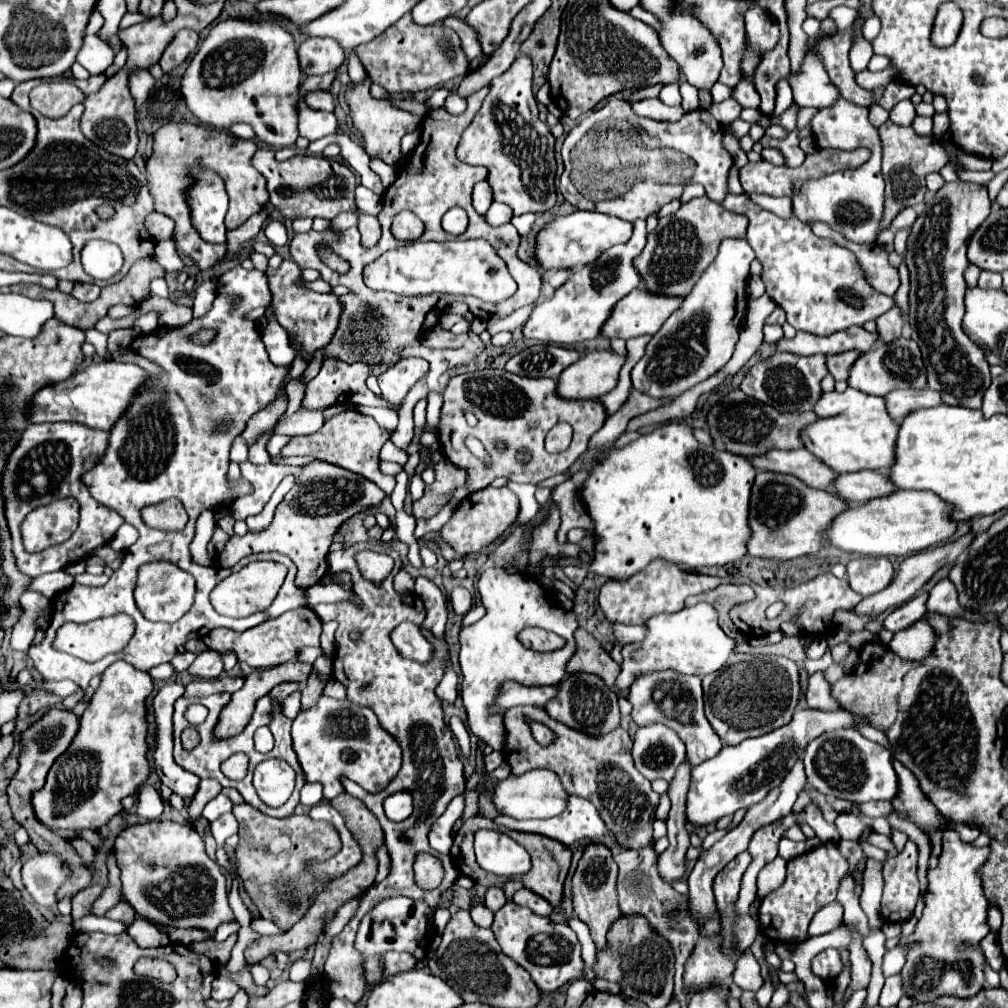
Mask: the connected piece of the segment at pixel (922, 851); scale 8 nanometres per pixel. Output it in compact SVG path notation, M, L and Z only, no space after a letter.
M890 812L890 814L886 816L886 820L888 820L888 824L890 824L894 830L906 832L908 838L918 846L917 876L920 882L921 894L924 895L928 887L927 871L929 858L932 852L932 847L927 835L922 832L920 828L916 828L912 822L908 822L908 820L900 820L896 812Z

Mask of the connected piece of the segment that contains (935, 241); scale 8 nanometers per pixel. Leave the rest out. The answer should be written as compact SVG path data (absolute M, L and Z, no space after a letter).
M952 182L944 184L934 198L926 200L926 214L918 216L918 220L912 226L912 234L908 236L908 250L906 250L906 264L910 268L910 312L908 322L912 326L912 338L918 342L924 366L928 370L928 386L938 390L942 394L942 400L952 406L964 406L964 408L980 408L982 396L986 388L990 386L990 366L982 354L982 350L966 338L962 332L962 318L964 318L964 270L970 264L966 258L966 246L974 234L974 230L988 218L990 214L990 200L988 190L980 184L968 184L968 182Z

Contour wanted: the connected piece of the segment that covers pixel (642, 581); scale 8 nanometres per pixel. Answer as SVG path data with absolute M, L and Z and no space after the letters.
M654 560L654 562L650 562L650 566L646 566L646 570L640 570L638 574L630 576L628 580L608 580L600 590L600 606L606 614L606 618L610 618L610 622L644 624L654 614L662 614L662 612L672 614L672 612L682 610L684 600L688 596L710 592L726 582L728 582L726 578L688 574L670 562Z

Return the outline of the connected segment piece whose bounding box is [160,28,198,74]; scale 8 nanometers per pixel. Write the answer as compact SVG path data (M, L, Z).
M188 28L178 30L178 34L172 38L172 42L168 44L168 48L164 50L160 58L162 70L168 74L174 66L184 62L192 54L196 44L198 44L198 34L194 30L188 30Z

